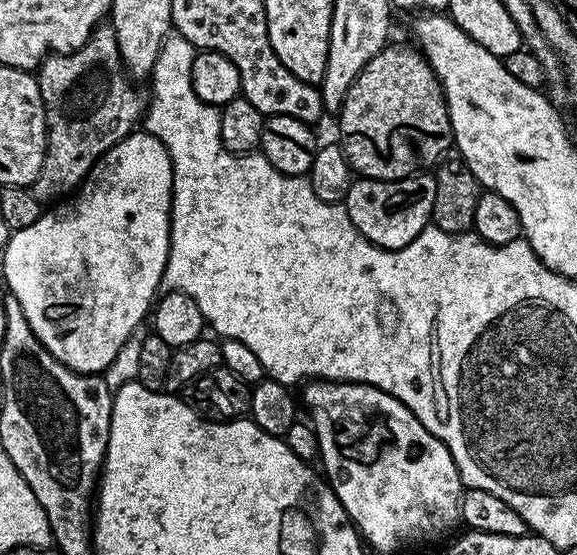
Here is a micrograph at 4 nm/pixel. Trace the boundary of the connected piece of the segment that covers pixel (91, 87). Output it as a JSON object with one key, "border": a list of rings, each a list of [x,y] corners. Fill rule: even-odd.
{"border":[[[108,24],[97,26],[86,40],[86,44],[82,44],[82,48],[78,48],[74,52],[69,54],[49,53],[38,67],[38,81],[42,92],[42,104],[46,112],[46,124],[48,125],[48,147],[42,164],[42,172],[33,180],[30,189],[32,195],[39,202],[52,204],[71,195],[88,177],[97,160],[107,150],[114,148],[114,144],[121,142],[141,125],[146,113],[146,98],[145,95],[143,98],[132,87],[134,85],[133,79],[124,69],[124,62],[118,52],[116,33]]]}

